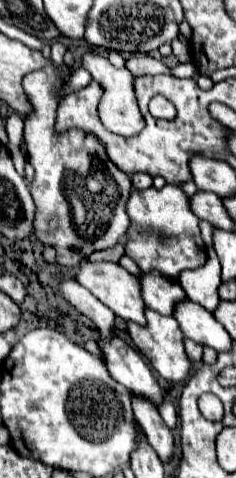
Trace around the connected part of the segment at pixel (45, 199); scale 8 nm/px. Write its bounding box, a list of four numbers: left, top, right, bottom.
[23,58,131,268]

